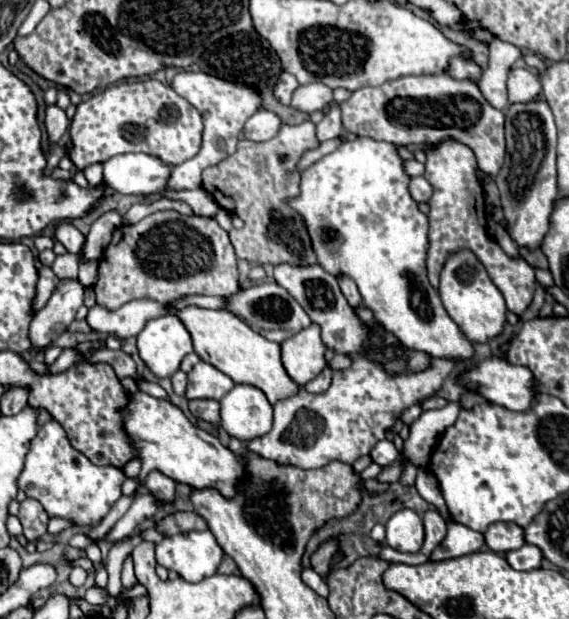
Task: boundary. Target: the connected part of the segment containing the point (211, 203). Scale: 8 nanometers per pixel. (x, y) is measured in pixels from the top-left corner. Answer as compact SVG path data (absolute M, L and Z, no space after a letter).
M195 189L195 191L167 191L165 197L169 199L183 199L185 203L191 205L195 215L215 215L219 205L215 203L215 199L205 191L205 189Z

